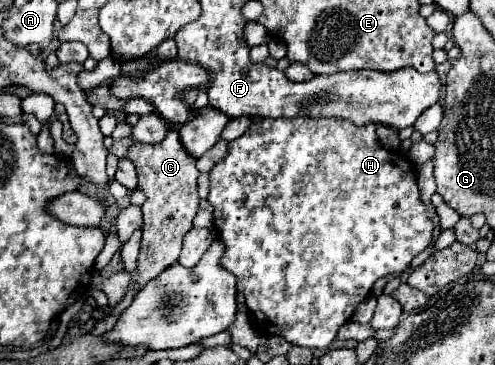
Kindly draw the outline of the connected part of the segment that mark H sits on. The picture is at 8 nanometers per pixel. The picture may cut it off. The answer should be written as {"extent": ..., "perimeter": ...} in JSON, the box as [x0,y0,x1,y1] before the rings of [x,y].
{"extent":[208,117,434,349],"perimeter":[[[294,117],[294,119],[278,119],[278,121],[256,119],[250,123],[250,129],[242,137],[228,143],[228,155],[220,163],[216,163],[208,175],[210,175],[210,193],[212,193],[208,195],[208,201],[214,207],[214,227],[218,229],[218,235],[226,247],[220,259],[222,267],[236,275],[238,291],[244,293],[246,305],[254,313],[262,331],[268,331],[272,335],[282,335],[286,341],[294,345],[302,345],[308,349],[326,349],[336,337],[338,329],[354,315],[358,303],[368,297],[376,279],[404,271],[410,265],[410,261],[418,253],[422,253],[432,241],[434,225],[420,199],[420,191],[416,185],[416,167],[400,151],[388,151],[380,145],[374,123],[358,127],[338,117],[320,117],[320,119]]]}

